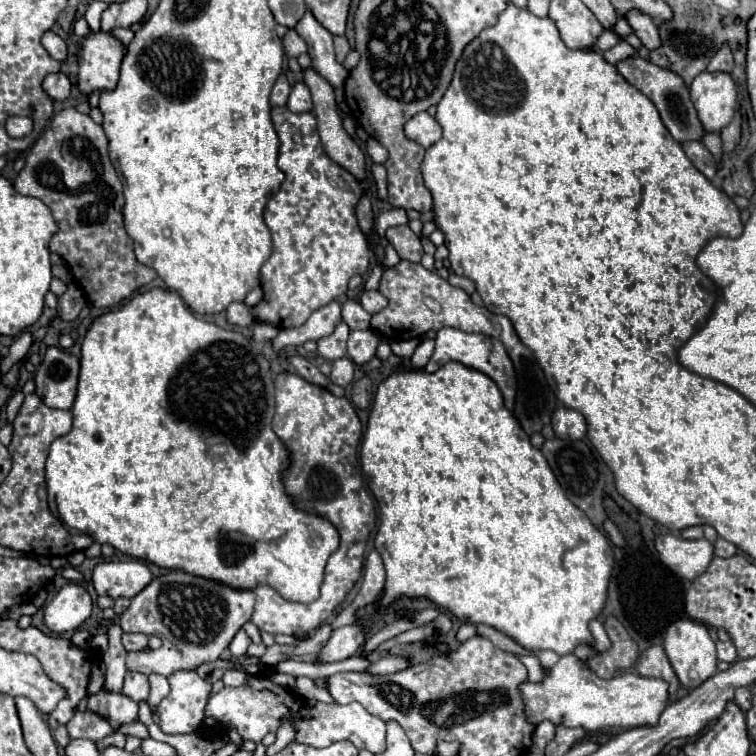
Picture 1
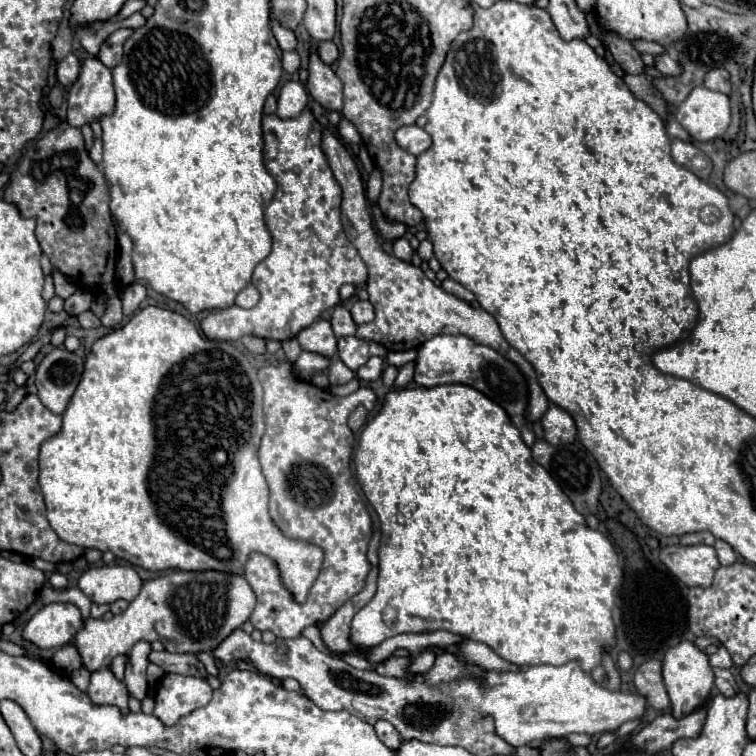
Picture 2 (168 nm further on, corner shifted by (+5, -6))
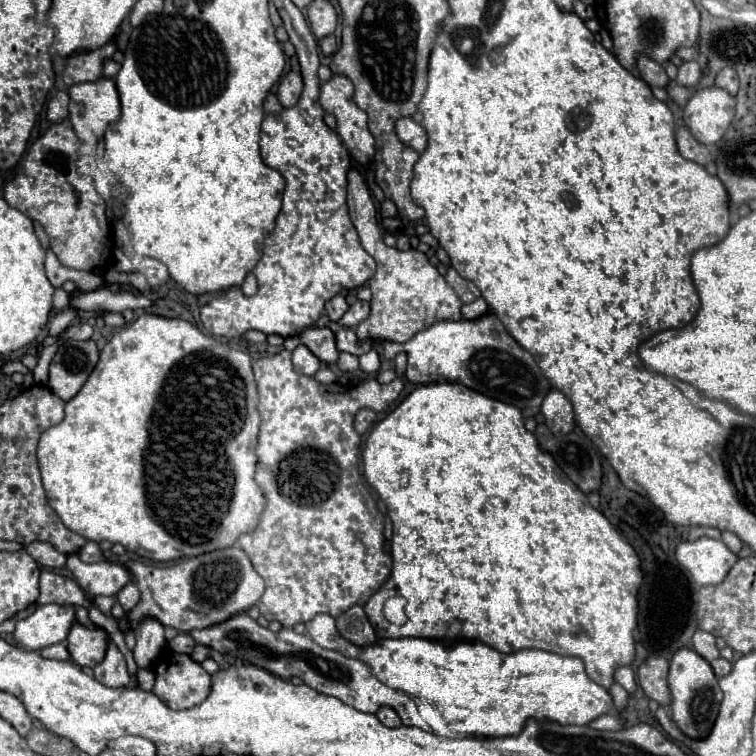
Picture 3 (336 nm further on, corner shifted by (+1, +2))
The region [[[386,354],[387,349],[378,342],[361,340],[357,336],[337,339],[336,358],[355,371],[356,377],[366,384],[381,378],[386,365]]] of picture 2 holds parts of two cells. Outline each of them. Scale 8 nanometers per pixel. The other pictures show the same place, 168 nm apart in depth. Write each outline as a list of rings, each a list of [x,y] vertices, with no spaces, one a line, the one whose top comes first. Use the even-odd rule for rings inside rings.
[[[357,336],[339,337],[337,339],[336,358],[342,360],[346,367],[358,371],[369,363],[370,357],[385,357],[387,349],[369,340],[361,340]]]
[[[370,357],[369,363],[355,371],[356,377],[363,383],[369,383],[381,378],[386,360],[383,357]]]

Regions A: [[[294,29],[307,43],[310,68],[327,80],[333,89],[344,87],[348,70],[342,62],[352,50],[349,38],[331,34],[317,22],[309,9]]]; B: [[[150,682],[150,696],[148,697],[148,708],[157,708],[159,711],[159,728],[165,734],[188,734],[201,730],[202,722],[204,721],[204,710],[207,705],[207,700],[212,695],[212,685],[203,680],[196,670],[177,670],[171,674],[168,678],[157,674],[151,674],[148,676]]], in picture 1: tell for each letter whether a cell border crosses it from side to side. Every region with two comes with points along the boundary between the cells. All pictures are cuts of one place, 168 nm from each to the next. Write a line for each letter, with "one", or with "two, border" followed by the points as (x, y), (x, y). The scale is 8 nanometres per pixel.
A: two, border (334, 35), (333, 48), (335, 58), (341, 63)
B: two, border (168, 678), (168, 694), (155, 706)

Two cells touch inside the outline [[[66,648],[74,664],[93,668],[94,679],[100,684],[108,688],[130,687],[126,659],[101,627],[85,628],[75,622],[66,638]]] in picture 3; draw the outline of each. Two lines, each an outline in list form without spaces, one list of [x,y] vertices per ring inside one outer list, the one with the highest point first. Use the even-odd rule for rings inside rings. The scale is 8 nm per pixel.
[[[75,622],[66,638],[70,659],[81,667],[94,668],[103,662],[109,635],[101,627],[85,628]]]
[[[110,638],[103,662],[96,665],[93,671],[94,679],[108,688],[123,688],[131,685],[126,659]]]

